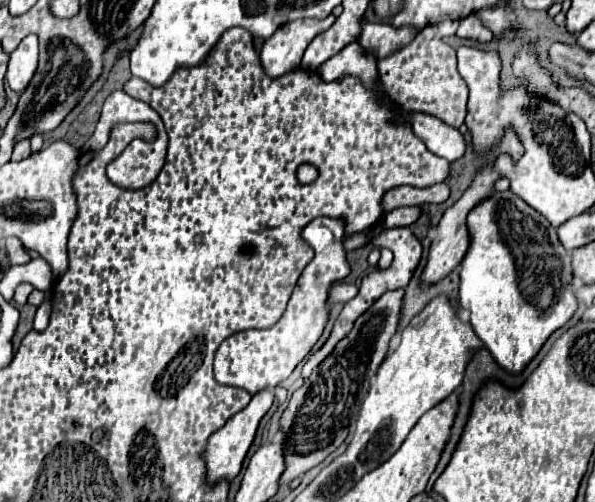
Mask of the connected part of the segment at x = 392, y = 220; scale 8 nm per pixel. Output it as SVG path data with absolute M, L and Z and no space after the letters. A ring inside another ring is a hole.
M398 207L384 215L384 225L386 227L406 227L406 225L412 225L418 219L418 215L420 215L418 207Z

